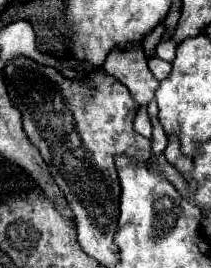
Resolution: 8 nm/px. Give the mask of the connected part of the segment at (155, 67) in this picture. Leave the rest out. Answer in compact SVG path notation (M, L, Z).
M152 56L152 58L148 60L148 68L150 68L150 72L154 74L156 80L164 80L164 78L170 74L170 70L172 70L172 66L170 66L168 62L164 62L164 60L156 58L156 56Z

